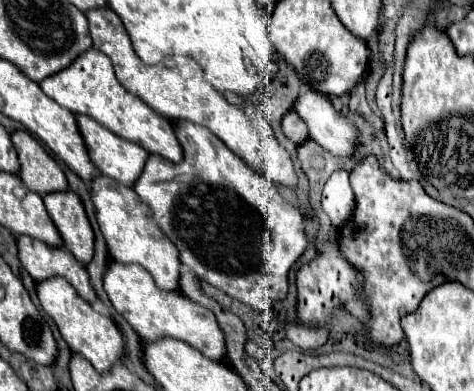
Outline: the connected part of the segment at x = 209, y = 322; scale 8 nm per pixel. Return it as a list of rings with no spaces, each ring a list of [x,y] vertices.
[[[111,263],[105,273],[105,291],[113,303],[113,307],[133,325],[133,329],[145,339],[147,343],[157,341],[161,337],[175,337],[181,339],[195,349],[199,349],[205,357],[213,361],[221,361],[225,357],[225,337],[223,329],[207,307],[183,297],[179,291],[161,291],[153,277],[139,265],[123,265]]]

